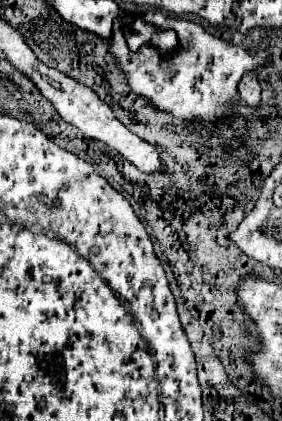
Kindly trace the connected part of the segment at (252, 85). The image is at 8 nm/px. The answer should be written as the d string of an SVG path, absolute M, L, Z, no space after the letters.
M247 72L241 82L239 82L239 96L241 100L253 108L253 110L259 110L259 102L261 102L261 88L259 88L259 82L257 82L257 74L255 72Z

